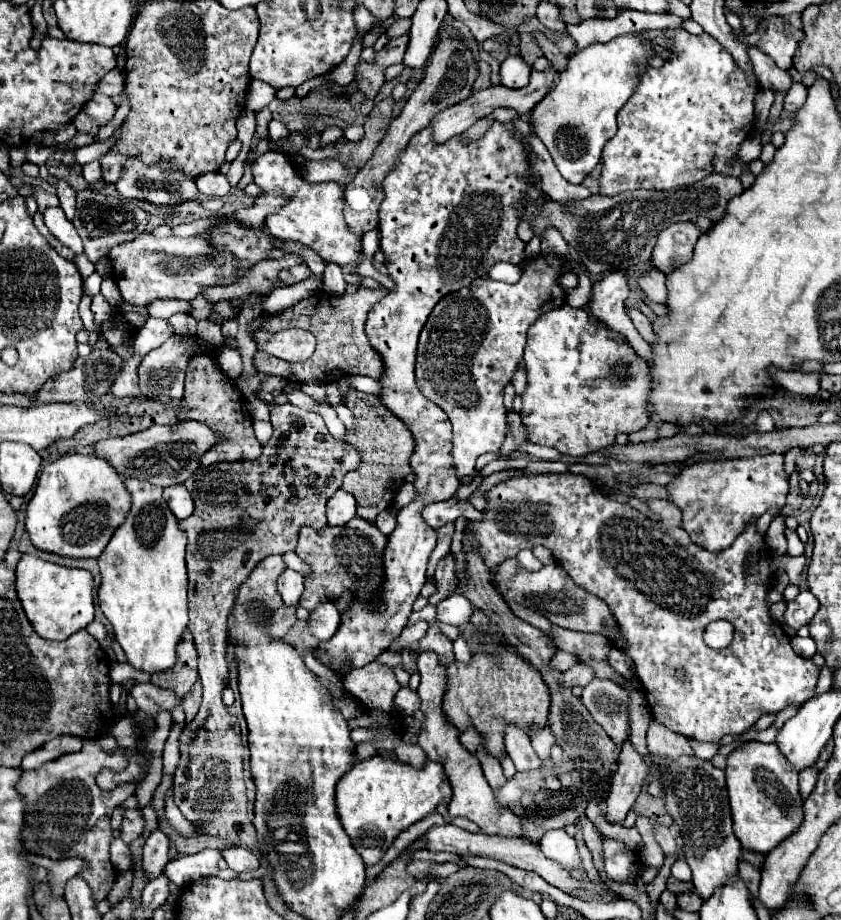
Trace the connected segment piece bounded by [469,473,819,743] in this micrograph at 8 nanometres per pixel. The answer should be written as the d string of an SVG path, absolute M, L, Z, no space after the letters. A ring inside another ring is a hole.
M561 473L513 477L491 487L485 497L489 501L485 521L469 525L473 533L477 531L475 539L481 545L485 565L495 569L503 559L515 557L521 549L533 549L537 545L549 547L575 585L603 599L611 607L619 635L625 639L621 651L633 659L635 677L647 693L647 705L653 719L669 727L669 731L695 739L697 743L719 743L725 735L741 735L749 731L759 717L779 713L785 707L801 707L815 695L819 667L813 659L803 659L793 651L789 637L769 615L767 595L771 593L773 581L773 555L767 549L765 535L757 531L757 521L747 523L745 531L731 547L709 553L691 543L687 531L681 527L683 515L671 501L647 501L649 511L659 517L649 519L629 503L619 503L603 495L599 487L583 475ZM719 619L725 619L735 627L735 637L727 649L711 649L703 641L705 627ZM675 669L685 671L685 681L673 677Z

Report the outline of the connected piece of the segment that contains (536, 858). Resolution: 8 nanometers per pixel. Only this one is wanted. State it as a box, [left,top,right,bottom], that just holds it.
[423,823,609,893]

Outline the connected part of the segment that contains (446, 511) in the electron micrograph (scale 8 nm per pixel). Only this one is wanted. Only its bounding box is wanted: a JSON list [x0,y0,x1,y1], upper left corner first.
[421,501,467,529]

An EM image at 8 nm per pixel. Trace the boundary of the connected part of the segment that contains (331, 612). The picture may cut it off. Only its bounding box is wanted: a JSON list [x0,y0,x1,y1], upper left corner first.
[309,603,341,641]

